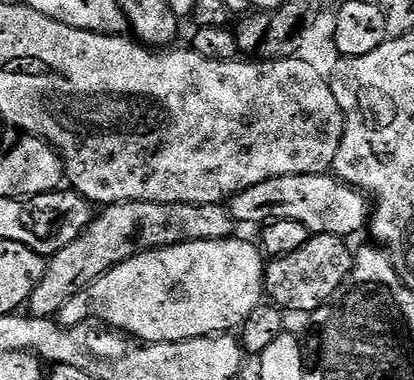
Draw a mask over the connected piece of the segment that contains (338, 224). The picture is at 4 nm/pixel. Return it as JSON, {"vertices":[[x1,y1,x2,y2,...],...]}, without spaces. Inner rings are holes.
{"vertices":[[329,173,297,174,264,180,264,184,256,184,235,194,229,199,228,205,231,216,238,224,296,220,296,224,304,224,304,228,308,228,311,235,335,234,345,239,349,239,350,234,356,233,357,230,365,231,372,213,367,195,361,190,355,190,353,186,347,186]]}

